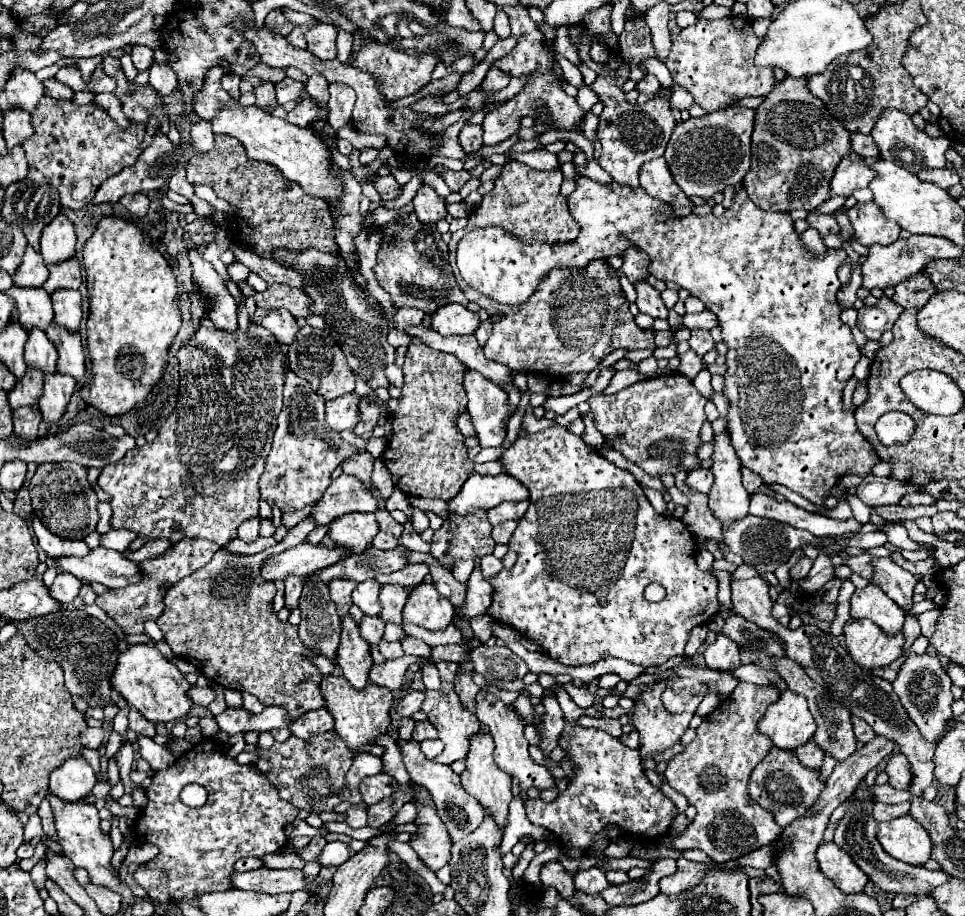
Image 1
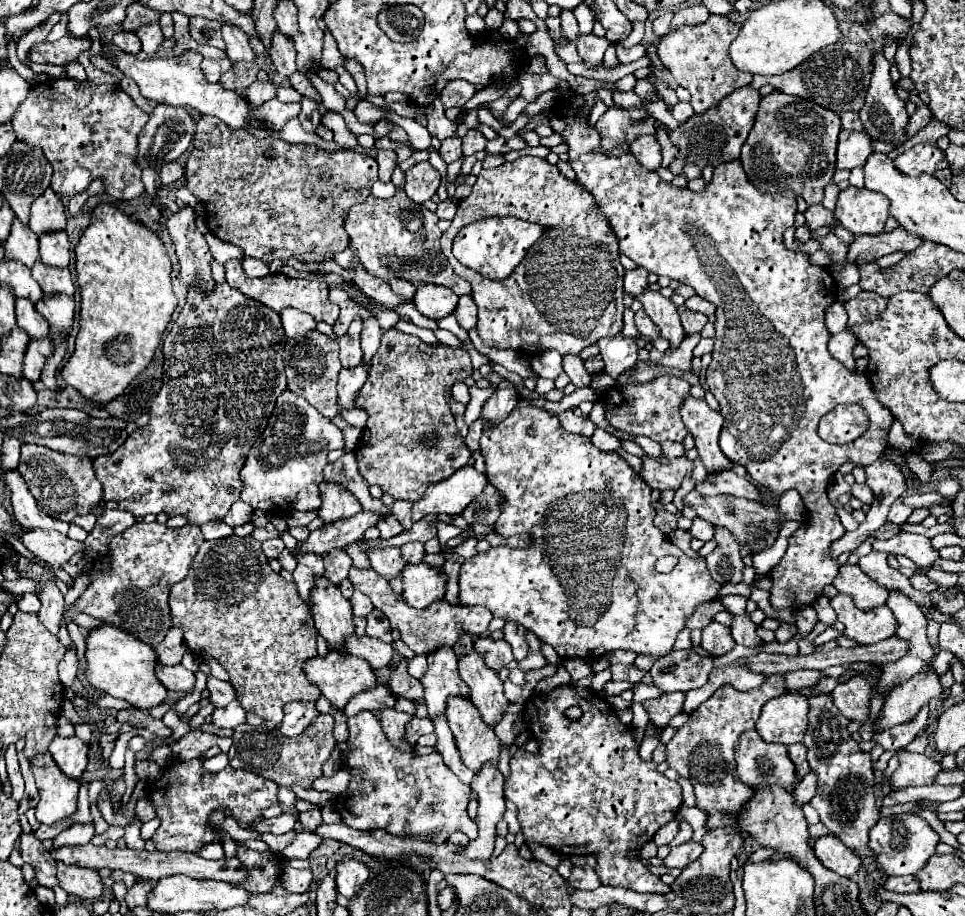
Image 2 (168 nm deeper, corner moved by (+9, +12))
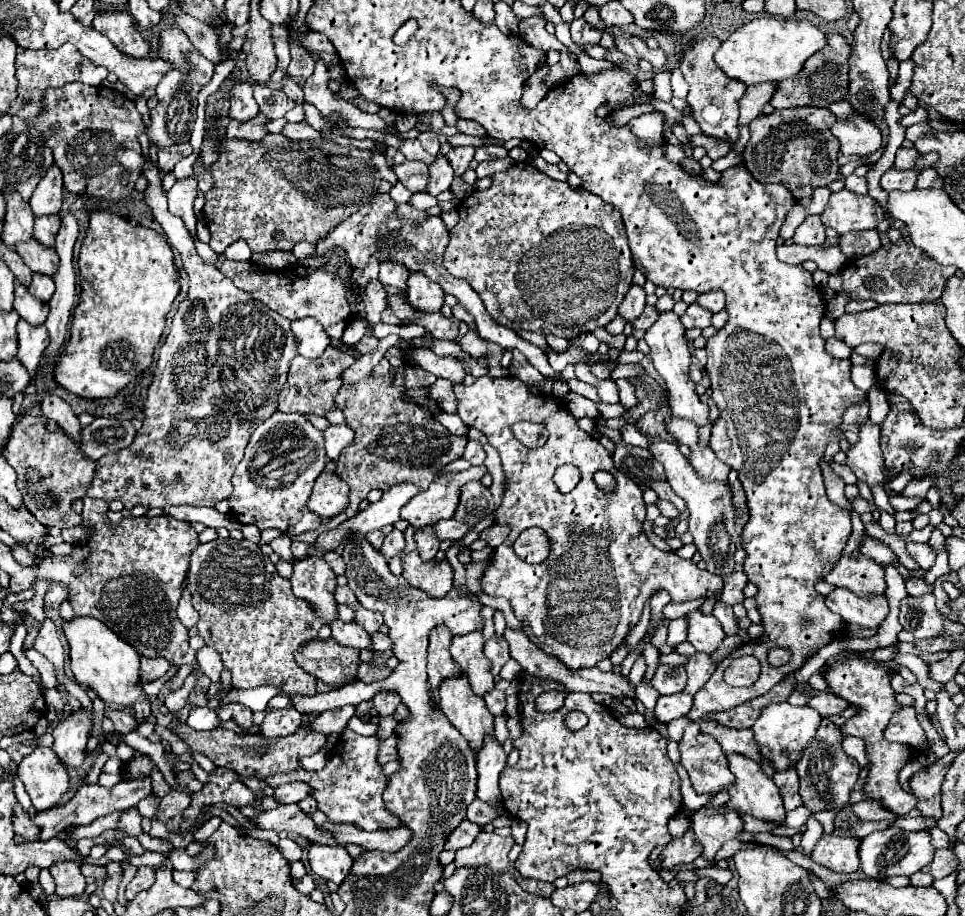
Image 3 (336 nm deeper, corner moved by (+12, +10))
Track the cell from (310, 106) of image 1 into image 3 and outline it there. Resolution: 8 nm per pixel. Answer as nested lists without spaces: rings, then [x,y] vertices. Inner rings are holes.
[[[256,115],[252,121],[246,123],[238,123],[238,121],[230,121],[226,125],[226,139],[244,139],[244,141],[260,141],[268,131],[266,127],[268,117],[266,115]]]

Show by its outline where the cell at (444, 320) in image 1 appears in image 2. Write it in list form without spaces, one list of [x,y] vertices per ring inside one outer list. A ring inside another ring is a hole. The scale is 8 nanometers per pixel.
[[[423,283],[417,287],[413,301],[415,301],[421,315],[439,321],[439,319],[443,319],[455,311],[459,297],[447,287]]]

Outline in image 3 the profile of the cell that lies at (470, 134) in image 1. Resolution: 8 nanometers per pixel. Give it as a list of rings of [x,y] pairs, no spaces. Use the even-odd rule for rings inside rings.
[[[438,155],[436,165],[430,167],[430,183],[428,183],[426,193],[430,193],[430,195],[436,197],[436,195],[440,195],[442,191],[448,191],[452,179],[454,179],[452,167],[448,165],[448,161],[444,161],[444,155]]]

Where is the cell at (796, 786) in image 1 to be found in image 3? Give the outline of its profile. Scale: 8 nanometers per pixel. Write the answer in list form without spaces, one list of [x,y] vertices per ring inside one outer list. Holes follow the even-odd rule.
[[[704,719],[700,727],[704,727],[704,729],[700,729],[704,735],[712,735],[722,745],[724,753],[740,753],[754,761],[760,761],[764,773],[772,775],[772,767],[758,755],[752,729],[730,729],[714,719]]]

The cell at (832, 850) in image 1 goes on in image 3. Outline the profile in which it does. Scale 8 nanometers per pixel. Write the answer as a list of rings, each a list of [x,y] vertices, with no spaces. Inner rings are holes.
[[[824,835],[810,853],[810,859],[836,873],[854,873],[858,869],[860,841],[854,837]]]

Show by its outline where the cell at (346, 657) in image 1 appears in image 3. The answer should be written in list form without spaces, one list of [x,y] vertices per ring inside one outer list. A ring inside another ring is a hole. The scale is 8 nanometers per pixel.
[[[310,555],[296,561],[290,583],[292,593],[306,599],[316,609],[316,615],[324,617],[328,625],[336,619],[336,601],[332,597],[336,589],[336,575],[322,557]]]

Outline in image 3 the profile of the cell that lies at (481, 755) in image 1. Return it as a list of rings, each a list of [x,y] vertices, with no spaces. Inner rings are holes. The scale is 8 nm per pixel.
[[[456,677],[440,683],[440,707],[450,717],[452,725],[468,737],[474,751],[484,745],[484,737],[494,733],[494,715],[488,711],[484,697],[472,693],[468,677]]]

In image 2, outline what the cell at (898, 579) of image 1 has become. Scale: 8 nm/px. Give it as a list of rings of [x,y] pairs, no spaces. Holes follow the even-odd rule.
[[[889,591],[887,597],[887,607],[893,611],[895,619],[897,619],[897,637],[907,641],[907,653],[905,655],[913,655],[919,657],[923,661],[923,665],[931,665],[933,661],[933,649],[931,643],[927,641],[925,635],[925,615],[919,611],[919,605],[913,603],[905,593],[901,591]]]

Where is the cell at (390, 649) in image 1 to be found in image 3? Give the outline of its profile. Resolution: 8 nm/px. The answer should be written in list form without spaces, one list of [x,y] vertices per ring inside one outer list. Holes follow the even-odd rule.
[[[364,607],[356,609],[356,617],[354,617],[354,621],[356,621],[358,625],[362,625],[368,633],[376,633],[376,631],[380,629],[380,625],[384,623],[384,621],[382,621],[382,617],[380,617],[380,613],[366,611]]]

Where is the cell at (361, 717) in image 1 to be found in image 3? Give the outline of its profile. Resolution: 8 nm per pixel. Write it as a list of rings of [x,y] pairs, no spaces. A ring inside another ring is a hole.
[[[316,639],[294,653],[296,663],[312,673],[316,679],[332,685],[334,689],[356,681],[356,669],[360,663],[354,647],[344,647],[336,639]]]

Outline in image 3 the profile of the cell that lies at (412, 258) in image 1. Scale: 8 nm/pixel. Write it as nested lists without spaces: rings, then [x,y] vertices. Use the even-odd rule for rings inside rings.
[[[376,195],[368,205],[360,207],[354,215],[350,215],[336,229],[332,229],[332,233],[328,233],[328,237],[320,239],[316,243],[316,251],[320,255],[324,255],[330,249],[340,247],[348,255],[352,267],[356,267],[356,269],[362,269],[370,261],[370,257],[378,257],[378,261],[400,261],[412,273],[416,273],[416,271],[424,273],[428,279],[438,283],[444,291],[452,293],[462,305],[466,305],[468,311],[476,319],[478,333],[482,339],[498,343],[504,349],[518,349],[520,337],[512,329],[498,325],[488,315],[484,303],[480,301],[476,291],[464,279],[456,279],[446,271],[442,257],[444,257],[448,243],[450,243],[450,233],[440,217],[432,217],[426,211],[418,211],[418,209],[410,207],[408,203],[400,205],[400,203],[392,201],[390,195]]]

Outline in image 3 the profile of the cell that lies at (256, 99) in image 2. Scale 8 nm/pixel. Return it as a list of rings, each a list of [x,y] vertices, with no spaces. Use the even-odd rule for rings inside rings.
[[[238,81],[230,89],[228,117],[244,123],[244,121],[250,121],[256,115],[258,115],[258,103],[256,103],[256,99],[252,95],[252,85],[246,83],[246,81]]]

